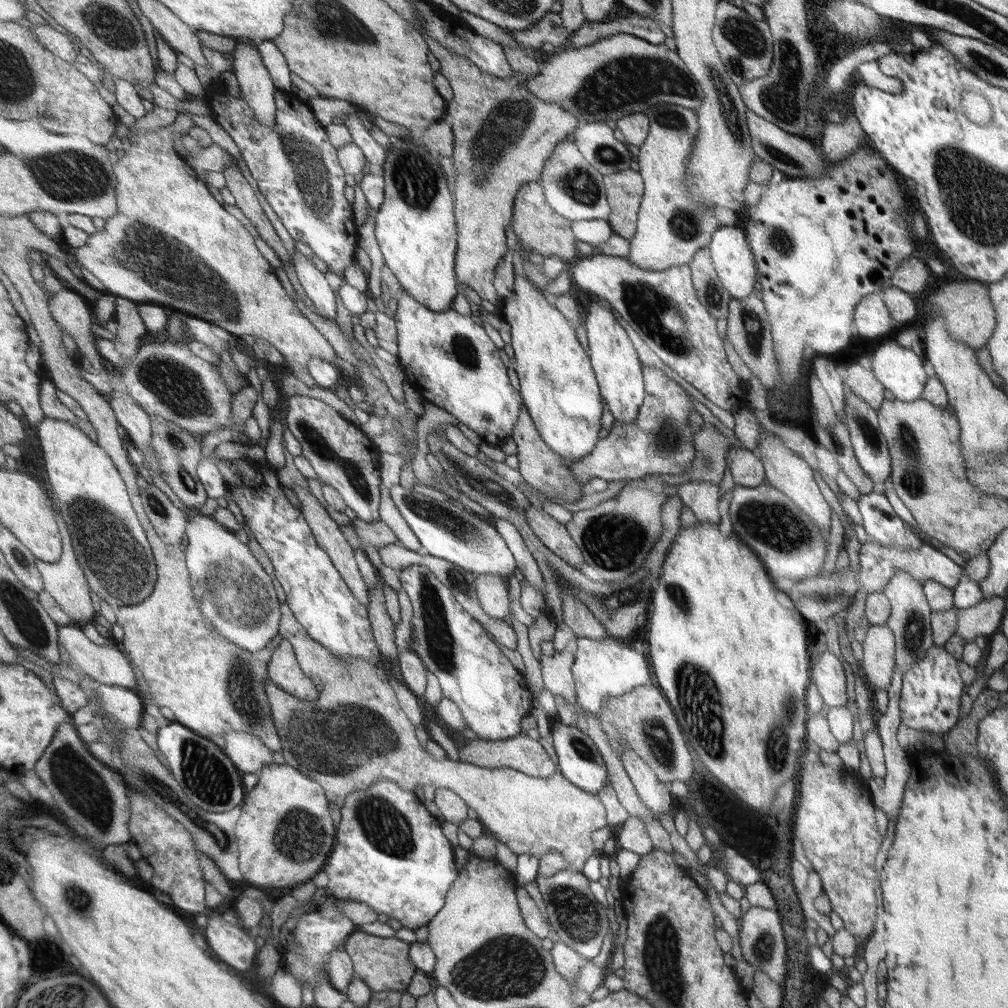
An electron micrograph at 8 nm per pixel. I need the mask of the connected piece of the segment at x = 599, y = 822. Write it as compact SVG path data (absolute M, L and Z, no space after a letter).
M287 602L282 604L282 613L282 634L295 645L300 665L307 675L315 680L316 686L320 689L320 697L314 701L297 698L286 693L272 679L265 684L265 690L284 745L282 753L287 758L286 763L311 778L317 778L317 782L321 782L321 786L324 786L330 802L343 808L347 796L356 790L369 788L384 778L396 782L404 790L409 791L415 790L417 786L423 787L429 784L437 789L448 788L461 795L461 798L464 798L465 802L477 812L478 819L484 824L488 833L505 844L515 855L531 853L541 860L549 852L557 851L569 862L570 865L566 869L581 872L585 858L593 854L590 834L608 824L607 811L603 810L603 803L596 794L581 790L581 787L575 786L561 772L546 779L523 774L511 768L491 769L448 758L435 760L418 739L416 726L401 706L400 698L386 669L378 668L365 659L338 657L326 646L313 640Z

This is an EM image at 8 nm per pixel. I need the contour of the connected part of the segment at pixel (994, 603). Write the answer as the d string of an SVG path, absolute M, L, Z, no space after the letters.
M991 597L983 602L978 602L976 605L956 609L956 611L958 619L954 634L963 638L964 642L973 641L975 636L992 635L997 630L1004 613L1004 597Z

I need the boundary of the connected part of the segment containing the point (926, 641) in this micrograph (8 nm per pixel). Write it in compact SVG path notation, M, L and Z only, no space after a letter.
M898 570L889 578L882 593L890 604L890 616L884 624L895 635L895 666L902 670L901 674L905 674L904 670L911 664L915 664L915 661L918 661L932 645L930 627L930 612L932 610L923 594L922 584L902 570Z

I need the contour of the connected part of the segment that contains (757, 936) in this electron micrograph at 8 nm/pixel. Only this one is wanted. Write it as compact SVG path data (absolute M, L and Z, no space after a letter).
M750 907L741 917L738 933L742 957L753 970L762 970L773 982L781 985L786 971L786 944L779 914L773 910Z

